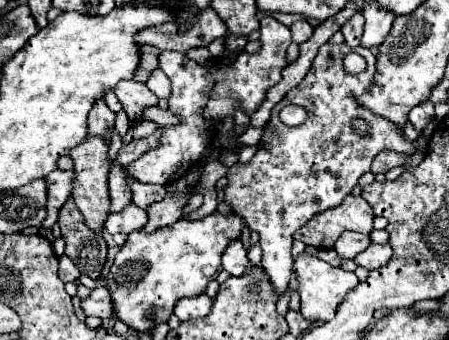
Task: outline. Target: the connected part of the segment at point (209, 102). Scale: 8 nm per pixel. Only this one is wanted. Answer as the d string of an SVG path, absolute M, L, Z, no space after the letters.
M265 16L261 20L261 48L255 54L241 52L231 64L197 64L181 52L163 50L159 54L159 68L171 80L169 94L169 110L179 116L177 126L163 126L159 146L147 150L143 156L133 160L127 166L127 172L139 180L149 184L171 184L183 178L195 162L203 158L209 144L213 142L215 124L225 120L227 116L235 116L235 108L241 108L247 116L253 116L263 104L267 90L281 80L283 68L287 62L287 48L291 40L291 30L275 20L273 16Z

